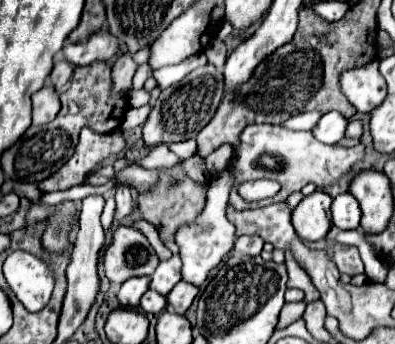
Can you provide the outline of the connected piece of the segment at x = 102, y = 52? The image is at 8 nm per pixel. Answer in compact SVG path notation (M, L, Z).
M106 28L94 32L94 36L88 36L88 40L84 42L70 42L66 40L64 42L64 48L62 48L62 54L68 62L76 64L76 66L88 66L96 60L102 60L102 62L110 62L120 50L120 44L118 44L118 38L112 36Z

